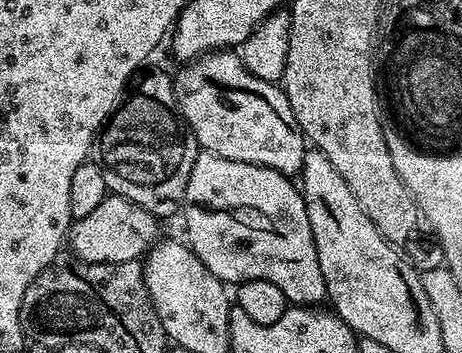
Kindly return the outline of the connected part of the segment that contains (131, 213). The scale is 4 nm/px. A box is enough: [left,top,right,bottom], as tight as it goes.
[67,194,157,263]

